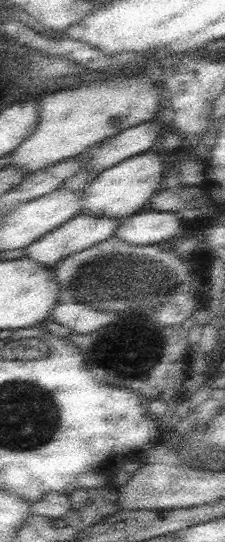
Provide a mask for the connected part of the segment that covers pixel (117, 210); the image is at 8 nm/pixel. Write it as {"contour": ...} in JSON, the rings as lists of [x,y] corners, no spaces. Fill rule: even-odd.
{"contour":[[[148,150],[125,159],[102,171],[102,173],[90,182],[85,191],[85,202],[82,214],[94,214],[109,218],[127,218],[135,213],[148,209],[148,203],[152,196],[161,189],[162,176],[166,171],[166,161],[156,151]]]}

